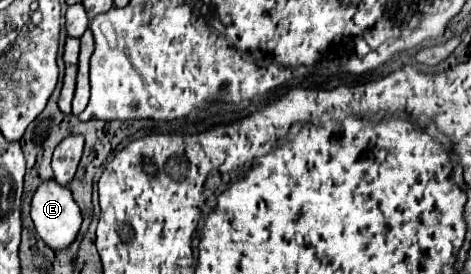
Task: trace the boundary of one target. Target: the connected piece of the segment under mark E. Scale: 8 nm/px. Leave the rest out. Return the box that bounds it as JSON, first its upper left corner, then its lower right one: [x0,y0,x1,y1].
[32,179,80,247]

